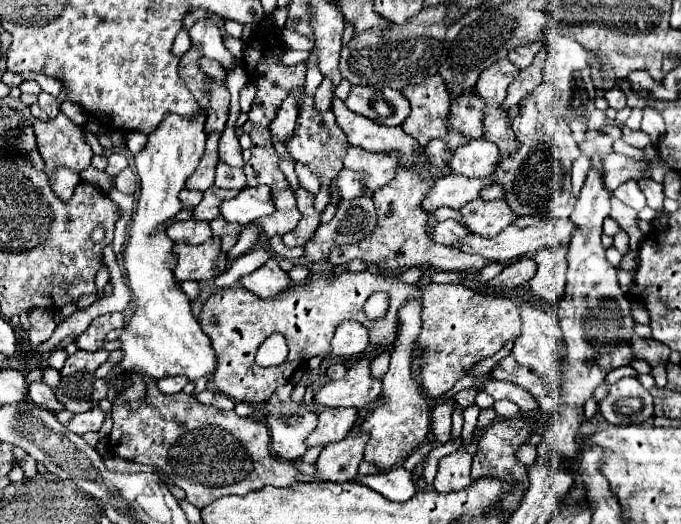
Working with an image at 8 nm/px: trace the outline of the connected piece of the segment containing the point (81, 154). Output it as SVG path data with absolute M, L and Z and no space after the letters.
M63 113L47 123L37 119L33 127L39 153L47 165L47 175L51 175L57 167L67 167L75 173L81 173L91 165L91 147L85 143L81 129L75 127Z

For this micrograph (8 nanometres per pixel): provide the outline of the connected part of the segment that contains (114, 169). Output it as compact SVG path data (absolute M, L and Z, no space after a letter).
M113 152L108 157L108 165L105 172L110 176L118 175L122 170L128 166L126 157L121 152Z

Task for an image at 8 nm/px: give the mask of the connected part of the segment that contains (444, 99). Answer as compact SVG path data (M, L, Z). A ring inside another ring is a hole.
M429 77L421 85L407 87L403 93L411 103L411 113L401 127L405 133L415 137L421 147L427 147L431 139L441 139L447 145L447 149L455 151L471 141L471 139L463 139L463 135L455 135L455 131L447 131L447 111L451 111L451 95L441 77Z

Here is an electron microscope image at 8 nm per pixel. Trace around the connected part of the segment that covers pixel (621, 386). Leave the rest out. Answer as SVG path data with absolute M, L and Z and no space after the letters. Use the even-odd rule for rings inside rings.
M635 377L619 379L609 389L609 395L601 403L599 403L599 413L601 415L605 413L603 417L611 425L641 425L653 415L653 397ZM637 411L645 413L645 415L639 415L639 423L625 423L627 415L635 415Z

